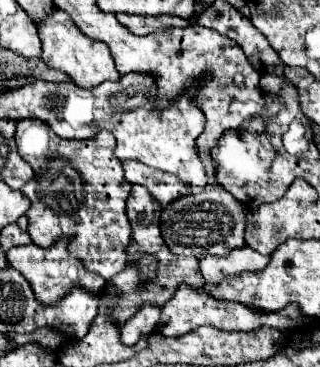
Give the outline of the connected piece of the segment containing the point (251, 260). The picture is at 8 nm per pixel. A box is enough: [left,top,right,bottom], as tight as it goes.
[201,246,269,282]

